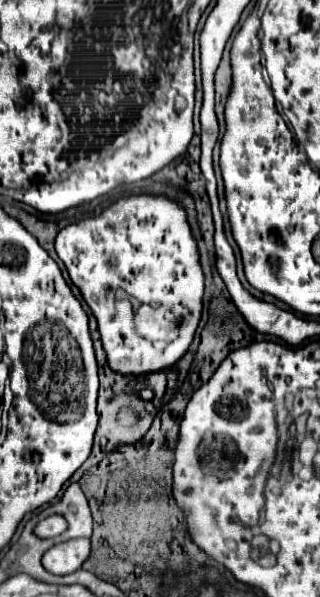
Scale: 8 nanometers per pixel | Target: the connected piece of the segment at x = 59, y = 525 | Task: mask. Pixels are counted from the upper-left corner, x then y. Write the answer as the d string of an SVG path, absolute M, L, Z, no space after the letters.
M51 515L35 527L35 535L37 537L57 537L65 529L67 529L67 521L63 521L63 517L59 517L59 515Z

